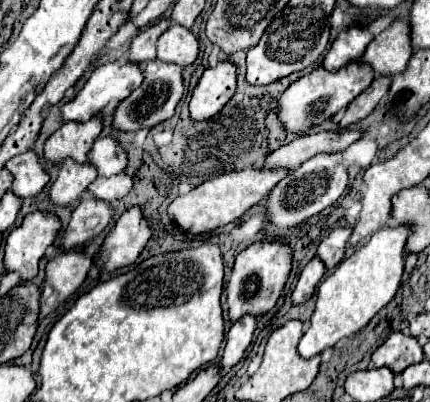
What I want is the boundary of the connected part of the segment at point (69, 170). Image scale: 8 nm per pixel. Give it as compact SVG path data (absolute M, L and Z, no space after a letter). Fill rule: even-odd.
M72 158L64 160L60 168L60 176L50 190L52 202L58 206L68 206L70 202L76 202L80 194L88 188L88 184L94 182L96 176L98 176L96 166L92 166L90 162L78 164L72 162Z

